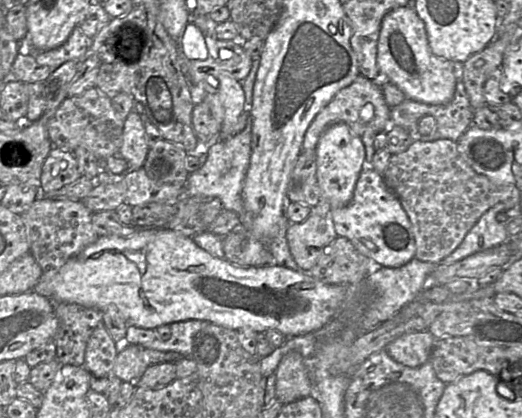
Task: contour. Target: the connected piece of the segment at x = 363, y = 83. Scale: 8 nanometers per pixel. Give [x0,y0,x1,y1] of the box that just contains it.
[301,75,391,151]

